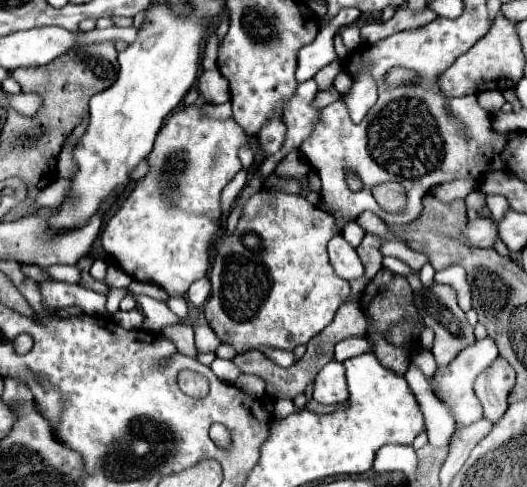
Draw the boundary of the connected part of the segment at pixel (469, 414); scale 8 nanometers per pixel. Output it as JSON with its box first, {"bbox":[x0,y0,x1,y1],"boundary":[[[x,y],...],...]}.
{"bbox":[431,337,498,425],"boundary":[[[485,337],[481,341],[477,341],[475,345],[463,349],[451,363],[437,367],[435,375],[431,377],[431,391],[435,393],[437,399],[441,399],[443,403],[449,405],[457,425],[471,425],[473,421],[477,421],[483,416],[483,407],[476,394],[473,393],[473,381],[491,361],[497,359],[498,355],[495,341],[491,341],[491,337]]]}

